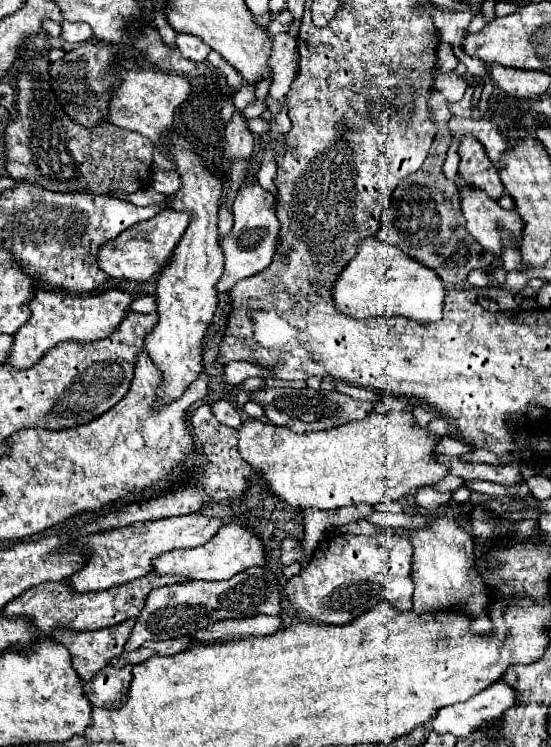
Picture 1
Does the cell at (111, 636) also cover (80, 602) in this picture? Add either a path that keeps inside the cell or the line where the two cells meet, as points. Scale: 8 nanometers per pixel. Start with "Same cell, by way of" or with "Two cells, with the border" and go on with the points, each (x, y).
Two cells, with the border (51, 638), (54, 629), (61, 626), (78, 631), (95, 631), (112, 627), (112, 625), (118, 625), (118, 623), (123, 623), (126, 619), (136, 618)

